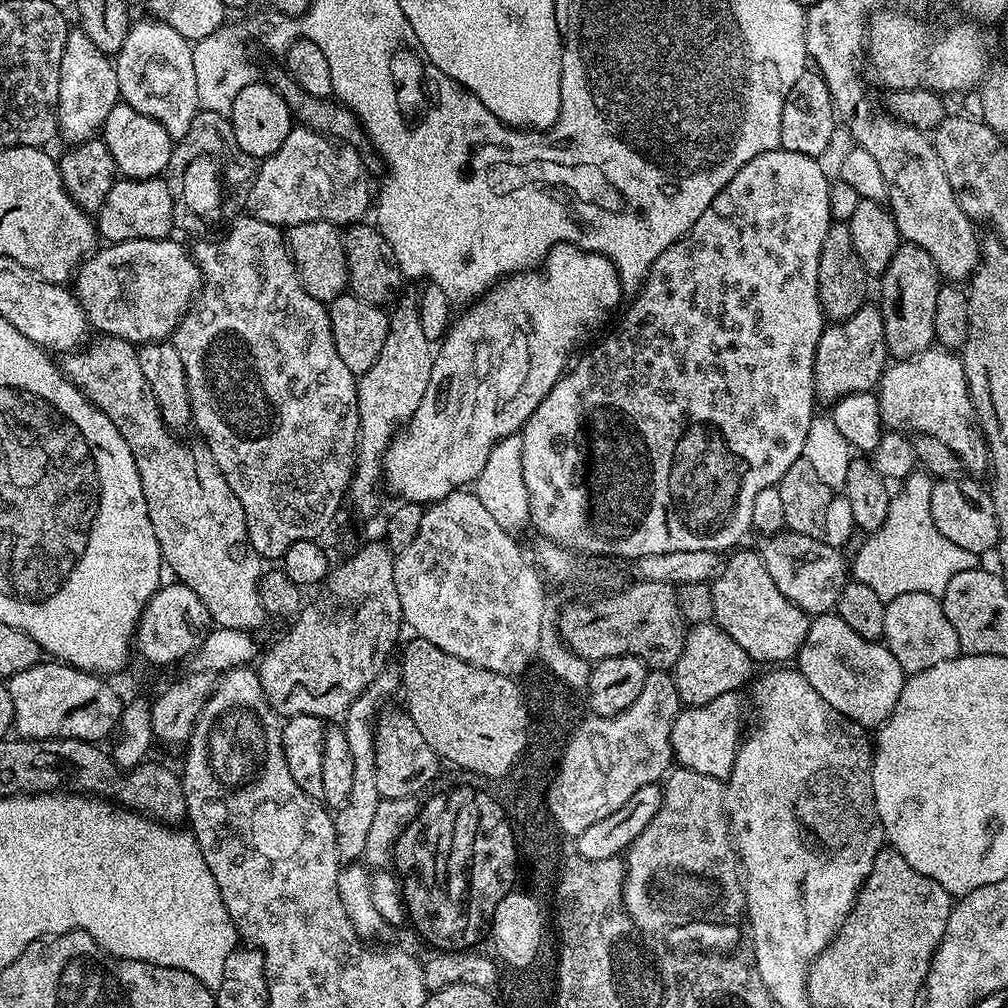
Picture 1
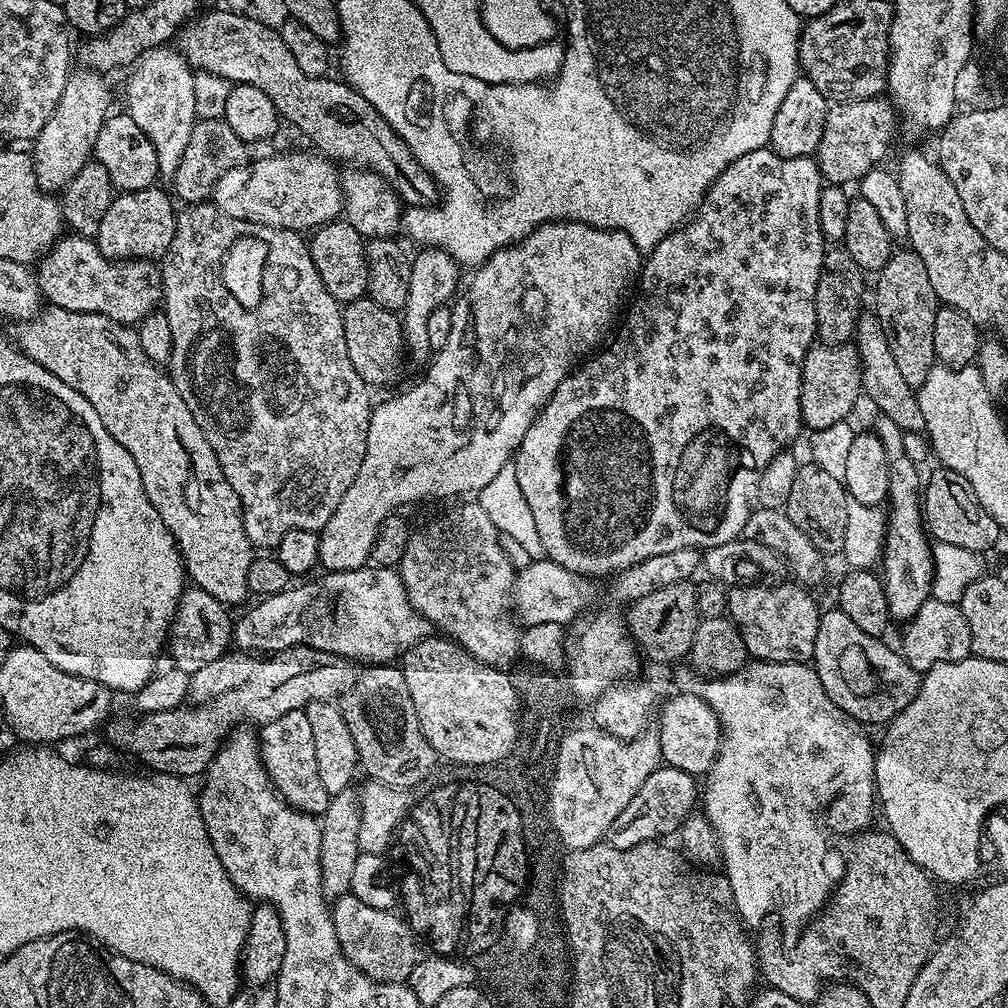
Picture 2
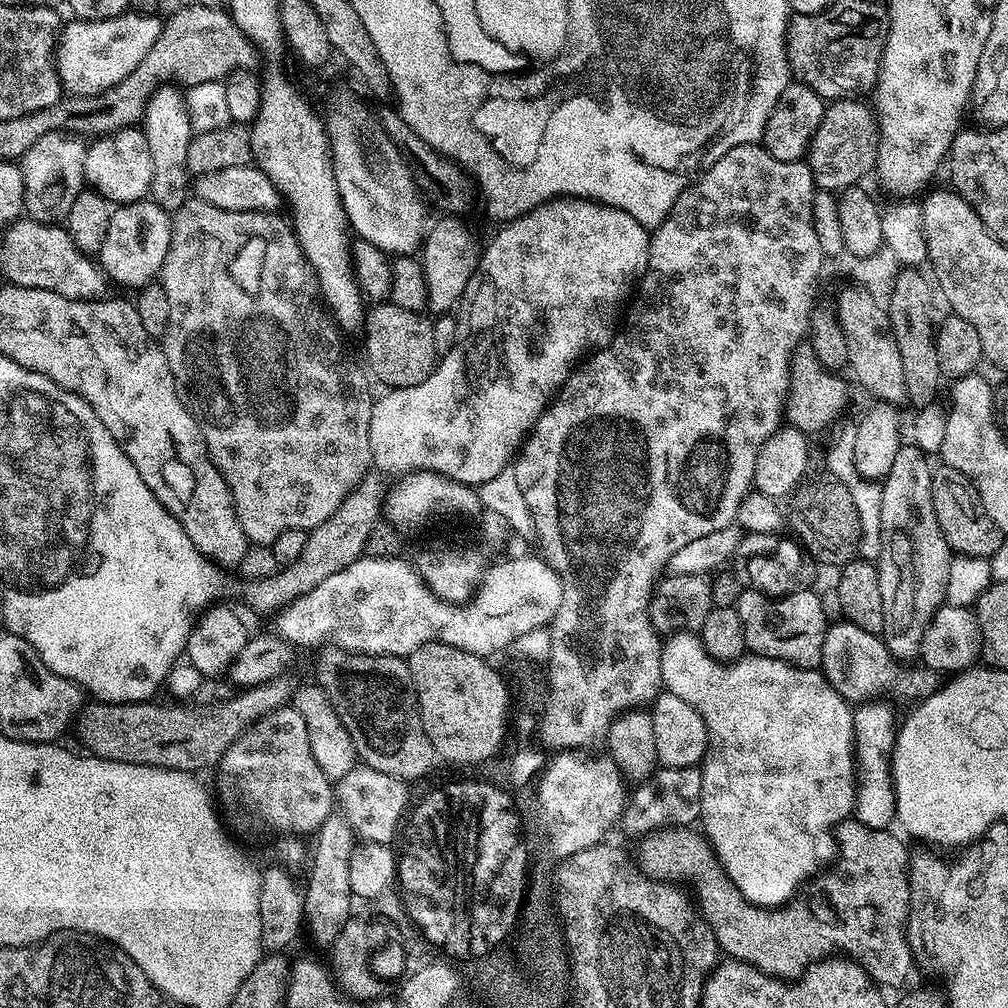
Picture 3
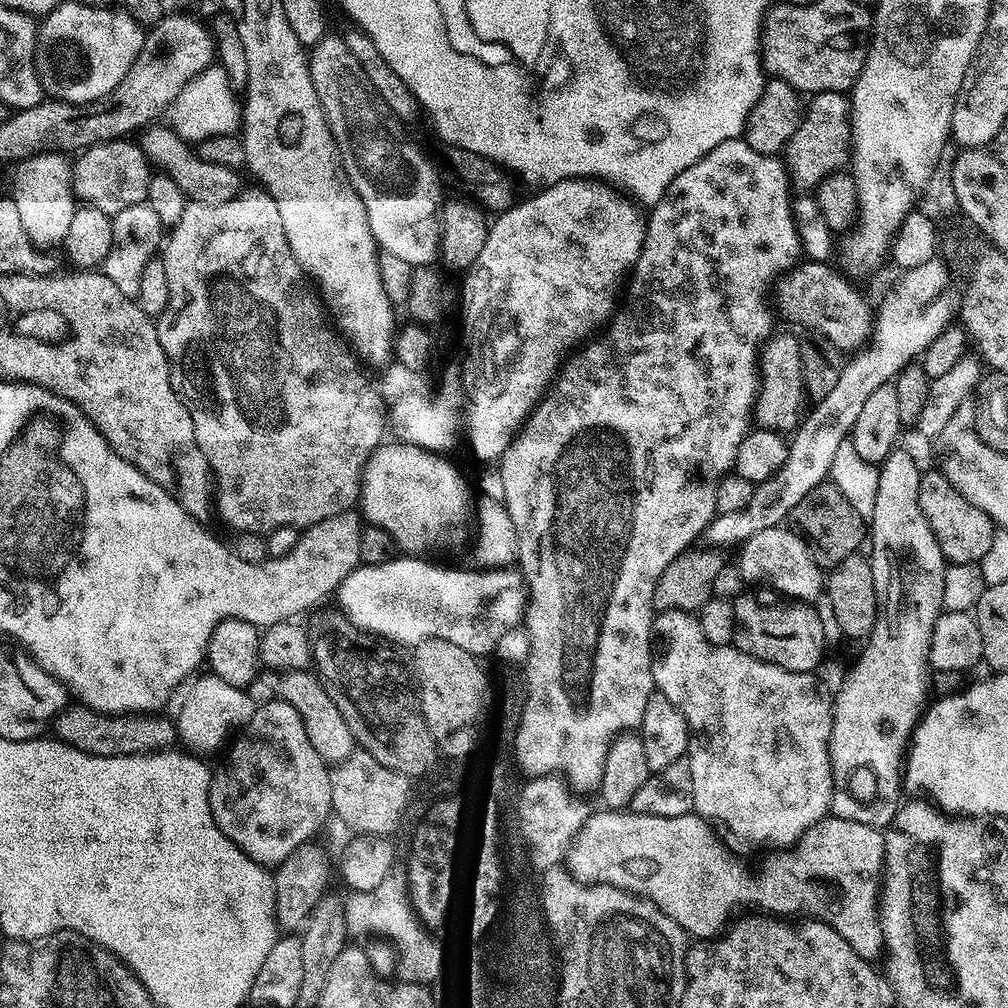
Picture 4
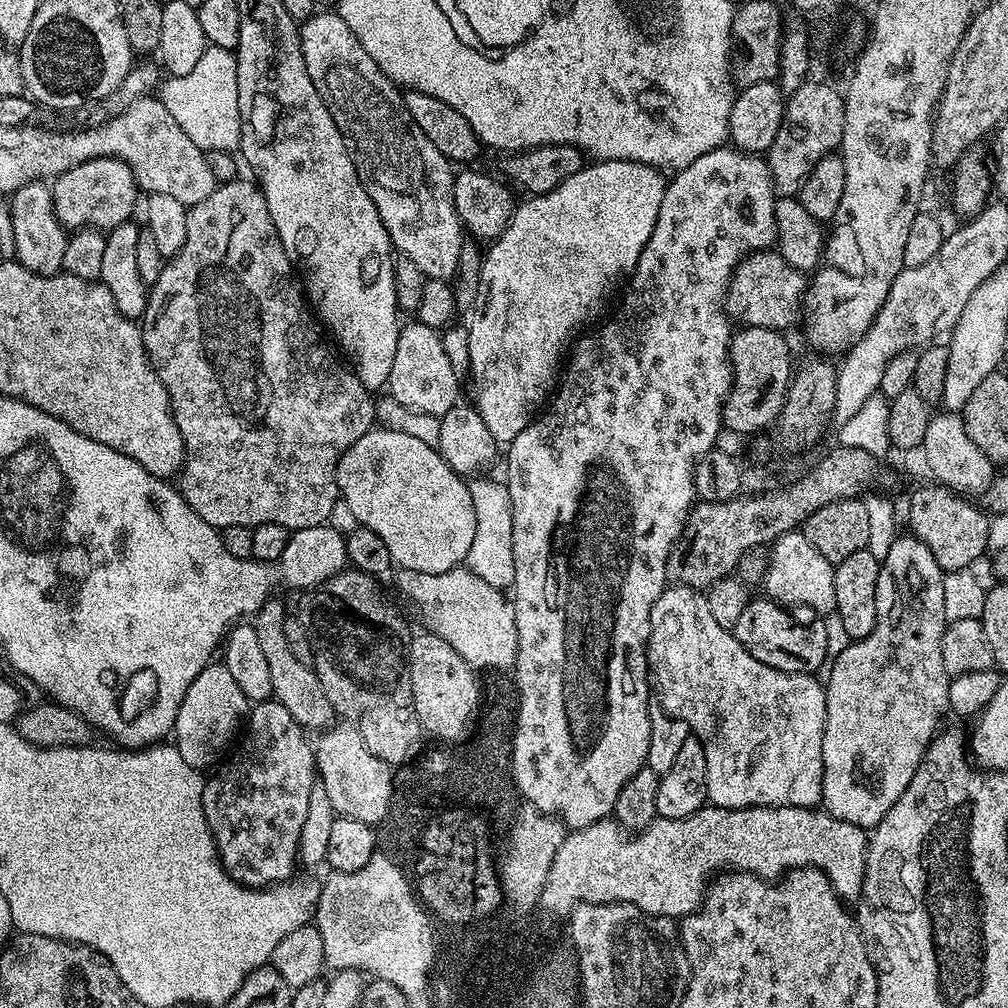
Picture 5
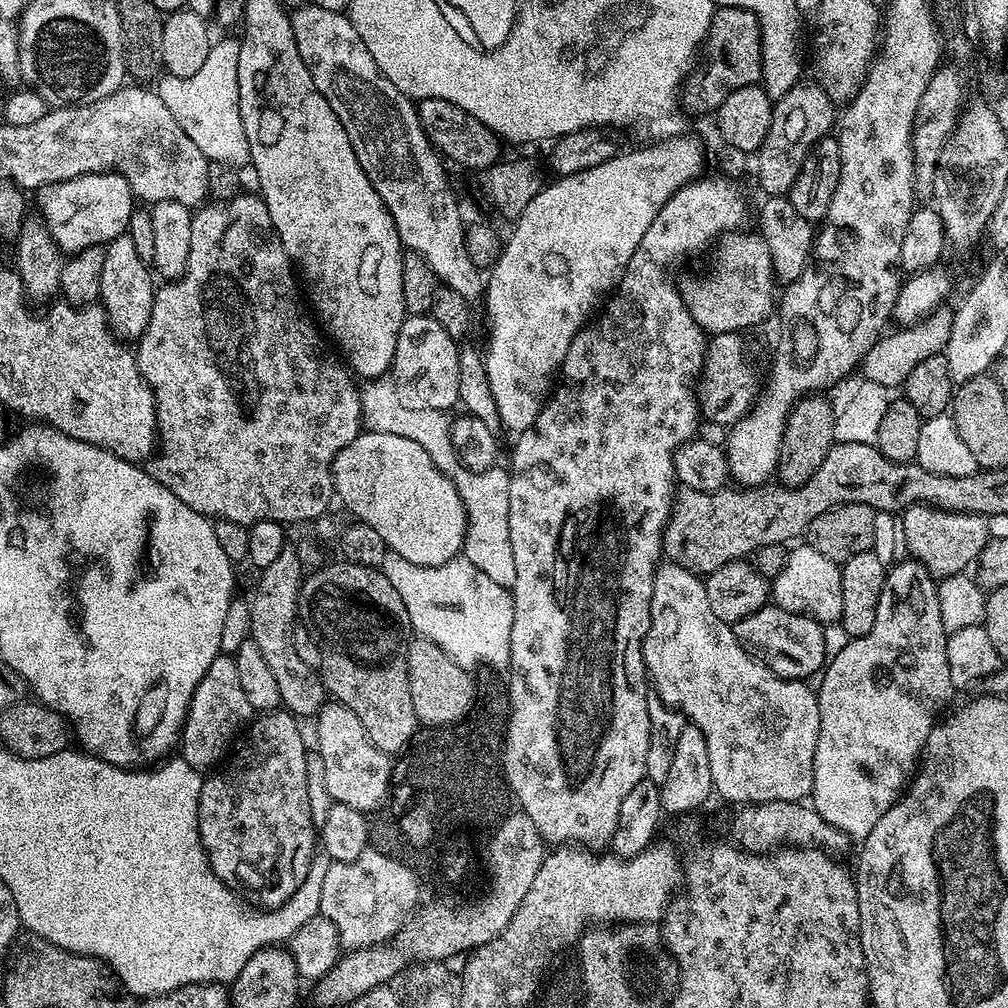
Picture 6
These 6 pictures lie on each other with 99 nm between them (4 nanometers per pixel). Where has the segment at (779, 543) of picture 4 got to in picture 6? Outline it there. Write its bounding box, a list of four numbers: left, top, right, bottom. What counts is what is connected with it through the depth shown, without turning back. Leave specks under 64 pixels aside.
[770,542,842,625]

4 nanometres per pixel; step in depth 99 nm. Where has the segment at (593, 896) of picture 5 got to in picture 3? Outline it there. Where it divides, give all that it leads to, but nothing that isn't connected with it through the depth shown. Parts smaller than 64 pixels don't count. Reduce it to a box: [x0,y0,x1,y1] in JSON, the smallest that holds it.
[638,818,914,986]

